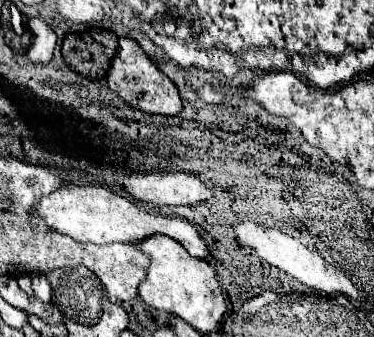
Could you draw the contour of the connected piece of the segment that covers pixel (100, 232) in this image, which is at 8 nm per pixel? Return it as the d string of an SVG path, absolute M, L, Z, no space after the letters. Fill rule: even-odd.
M74 184L62 186L56 192L44 196L38 202L32 216L44 218L50 228L54 228L54 230L58 230L62 234L68 234L78 242L92 242L92 244L100 244L100 246L102 244L112 244L112 242L138 244L138 242L142 242L142 238L150 238L154 234L164 234L164 236L170 236L176 242L180 242L196 258L206 258L210 254L206 240L198 234L194 224L190 224L188 220L148 212L142 206L132 204L128 198L122 198L122 196L110 192L108 188L74 186ZM42 206L46 206L46 210L48 210L46 216L42 216L38 212ZM54 206L58 206L58 212L54 210Z

